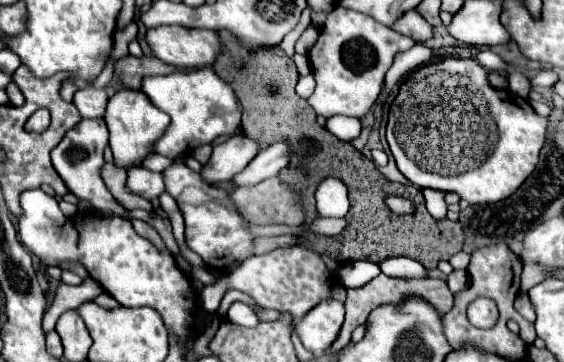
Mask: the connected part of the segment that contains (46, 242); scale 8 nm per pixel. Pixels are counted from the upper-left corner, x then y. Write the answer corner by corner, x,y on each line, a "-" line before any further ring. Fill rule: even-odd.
40,188
36,190
24,190
20,194
20,206
22,206
22,216
18,220
18,232
22,244
34,252
38,258
42,258
48,266
58,266
60,262
66,260
78,260
78,230
76,230
76,220
66,218
62,210
58,208
58,202
42,192
-
54,256
54,258
48,258

